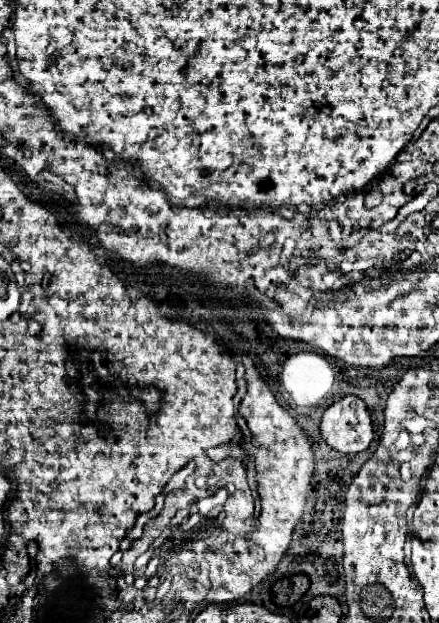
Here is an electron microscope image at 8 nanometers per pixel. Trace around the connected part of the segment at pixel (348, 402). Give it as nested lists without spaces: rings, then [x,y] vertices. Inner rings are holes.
[[[342,396],[332,402],[322,414],[320,434],[336,452],[358,454],[366,450],[374,438],[366,404],[358,396]]]

